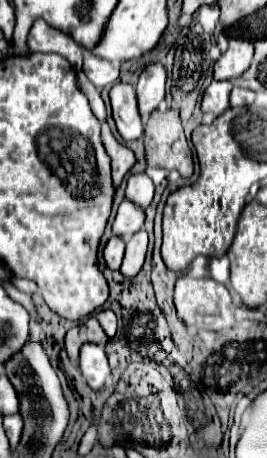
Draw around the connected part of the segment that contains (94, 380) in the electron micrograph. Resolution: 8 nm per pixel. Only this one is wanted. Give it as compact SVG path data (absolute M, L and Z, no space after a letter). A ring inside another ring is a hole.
M84 345L80 349L80 369L92 389L102 389L106 377L110 375L110 365L102 345Z

